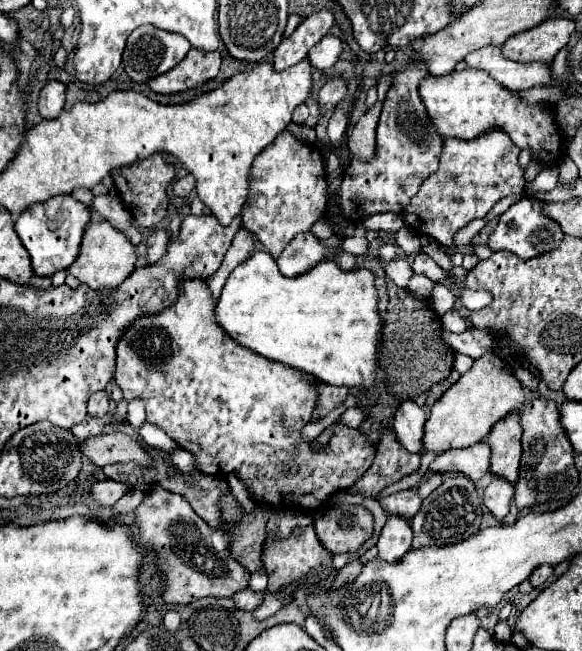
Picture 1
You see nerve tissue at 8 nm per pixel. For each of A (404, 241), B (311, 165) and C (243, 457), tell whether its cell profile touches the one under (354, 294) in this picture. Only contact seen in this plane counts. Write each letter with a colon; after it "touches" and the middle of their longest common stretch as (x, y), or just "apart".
A: apart
B: touches (271, 254)
C: touches (257, 352)

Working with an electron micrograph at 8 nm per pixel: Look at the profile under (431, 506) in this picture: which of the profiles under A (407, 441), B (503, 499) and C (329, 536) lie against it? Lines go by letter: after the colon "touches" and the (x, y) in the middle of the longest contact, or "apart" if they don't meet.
A: apart
B: touches (482, 503)
C: apart

